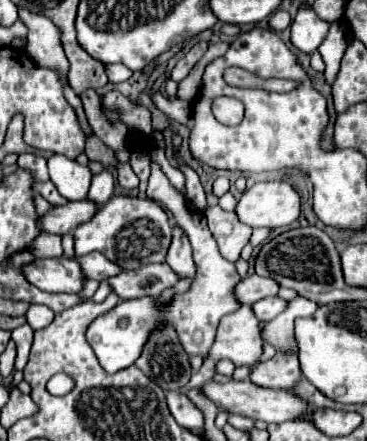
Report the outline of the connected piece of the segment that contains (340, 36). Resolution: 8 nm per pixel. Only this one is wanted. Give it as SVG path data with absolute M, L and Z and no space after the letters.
M333 21L327 39L319 47L319 53L321 53L321 57L323 57L325 65L327 65L327 69L325 69L327 85L333 85L333 81L335 81L335 75L337 75L337 69L339 69L339 61L343 57L343 51L347 49L347 41L349 41L349 35L347 35L345 25Z

